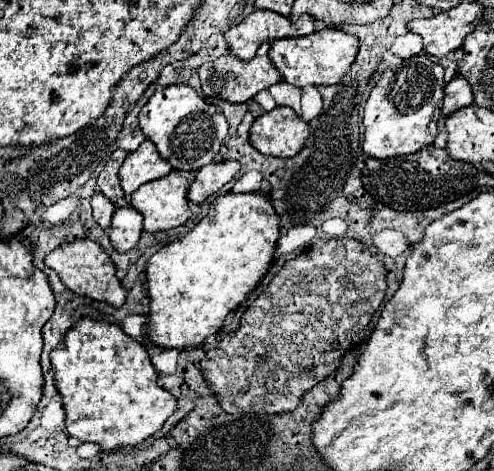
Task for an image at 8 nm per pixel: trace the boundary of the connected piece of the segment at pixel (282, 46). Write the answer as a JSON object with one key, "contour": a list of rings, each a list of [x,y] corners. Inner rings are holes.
{"contour":[[[323,27],[321,31],[313,31],[307,37],[297,39],[279,39],[271,43],[269,59],[275,65],[275,69],[285,77],[287,83],[295,87],[305,85],[335,85],[341,81],[341,77],[349,71],[351,63],[355,61],[359,51],[359,43],[355,35],[347,35],[341,29]]]}

